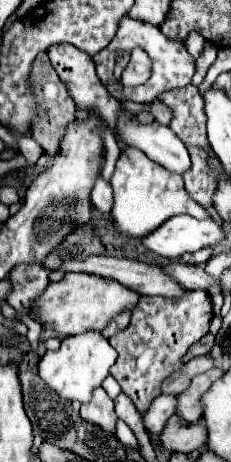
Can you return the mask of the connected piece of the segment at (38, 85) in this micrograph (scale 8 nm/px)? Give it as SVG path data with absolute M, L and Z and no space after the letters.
M40 52L34 60L34 68L32 68L32 76L30 76L30 82L32 82L32 88L38 96L38 102L40 102L40 114L38 114L38 120L34 120L34 132L32 132L32 138L44 146L44 150L56 158L58 152L60 152L60 140L62 136L66 134L68 126L74 122L74 114L76 114L76 104L70 100L68 92L66 92L66 86L62 84L62 80L58 78L56 70L52 68L50 60L48 60L48 54L46 52Z

